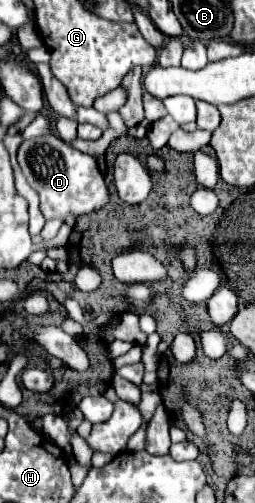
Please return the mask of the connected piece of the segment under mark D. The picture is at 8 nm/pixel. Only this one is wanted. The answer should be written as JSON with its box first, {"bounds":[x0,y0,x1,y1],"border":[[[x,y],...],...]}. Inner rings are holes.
{"bounds":[18,133,108,219],"border":[[[52,133],[24,139],[18,149],[18,163],[28,185],[40,195],[40,211],[46,219],[64,219],[68,213],[74,213],[76,217],[92,213],[108,201],[108,189],[100,175],[98,161]]]}

